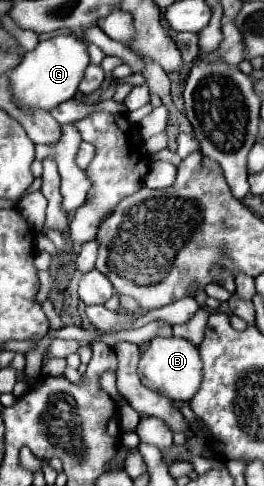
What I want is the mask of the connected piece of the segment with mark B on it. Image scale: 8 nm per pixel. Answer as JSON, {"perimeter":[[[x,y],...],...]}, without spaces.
{"perimeter":[[[153,337],[147,345],[147,351],[143,351],[143,355],[141,355],[141,361],[137,365],[137,375],[149,383],[145,387],[149,387],[151,391],[165,395],[167,399],[171,399],[175,403],[187,403],[199,391],[201,377],[203,377],[199,351],[193,343],[189,343],[185,339]]]}

